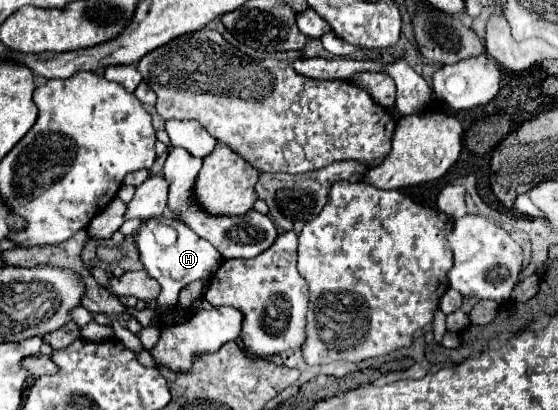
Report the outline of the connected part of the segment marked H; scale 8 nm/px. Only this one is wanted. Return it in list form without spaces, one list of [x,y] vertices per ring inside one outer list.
[[[159,216],[159,218],[149,218],[143,228],[135,234],[135,244],[141,252],[141,260],[145,270],[161,284],[161,294],[157,296],[157,314],[161,316],[167,310],[173,310],[177,304],[179,290],[195,280],[209,280],[215,270],[219,270],[223,258],[221,254],[203,240],[201,236],[195,236],[187,224],[175,220],[173,216]]]

